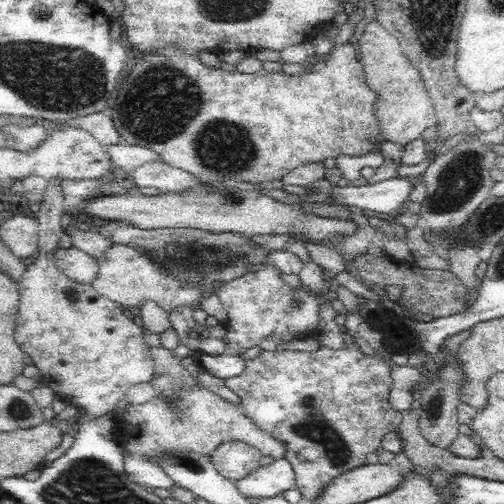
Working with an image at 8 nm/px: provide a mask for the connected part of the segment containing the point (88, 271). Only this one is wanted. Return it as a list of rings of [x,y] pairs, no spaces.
[[[72,246],[56,251],[56,264],[68,278],[83,285],[91,285],[99,278],[99,261],[87,252]]]

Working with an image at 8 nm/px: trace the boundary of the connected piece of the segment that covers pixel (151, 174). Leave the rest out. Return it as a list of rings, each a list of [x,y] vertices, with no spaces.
[[[156,160],[137,165],[130,171],[137,186],[158,188],[161,192],[172,192],[172,190],[182,190],[194,183],[186,172],[178,167],[174,167],[164,160]]]

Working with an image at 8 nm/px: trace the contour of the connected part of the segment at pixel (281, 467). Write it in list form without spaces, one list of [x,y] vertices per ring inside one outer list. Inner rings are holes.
[[[282,456],[274,459],[271,464],[258,467],[256,472],[249,474],[246,478],[236,481],[242,495],[276,497],[284,490],[294,487],[295,470],[292,463]]]

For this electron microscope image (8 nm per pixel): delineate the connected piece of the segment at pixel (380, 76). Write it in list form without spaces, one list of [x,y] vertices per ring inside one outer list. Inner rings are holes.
[[[378,18],[364,26],[357,54],[364,65],[370,87],[378,89],[382,95],[379,100],[379,118],[388,140],[406,145],[437,122],[432,97],[426,91],[419,70],[409,62],[398,40],[380,25]]]

